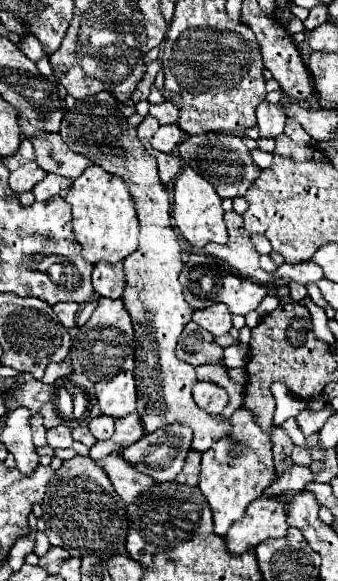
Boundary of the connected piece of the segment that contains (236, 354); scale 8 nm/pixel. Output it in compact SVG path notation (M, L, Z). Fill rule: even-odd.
M234 343L224 349L224 359L228 367L244 367L246 361L250 359L250 345L246 343Z

